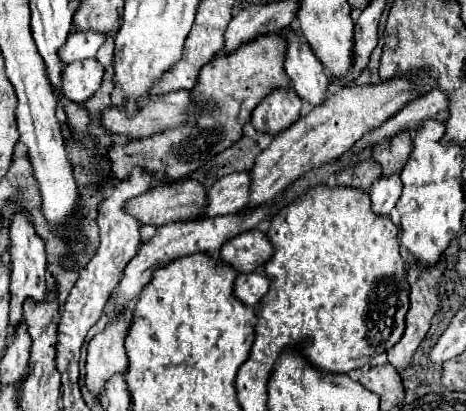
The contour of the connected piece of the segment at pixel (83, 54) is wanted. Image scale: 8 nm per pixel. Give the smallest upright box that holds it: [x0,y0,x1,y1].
[60,30,108,64]

